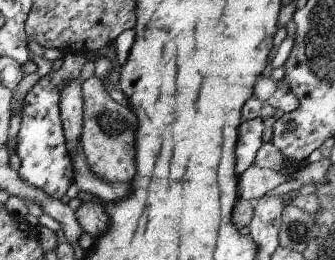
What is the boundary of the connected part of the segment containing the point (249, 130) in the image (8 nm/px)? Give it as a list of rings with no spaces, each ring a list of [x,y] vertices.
[[[261,118],[252,119],[240,124],[239,142],[236,144],[236,172],[244,174],[253,166],[257,150],[263,146],[263,121]]]

